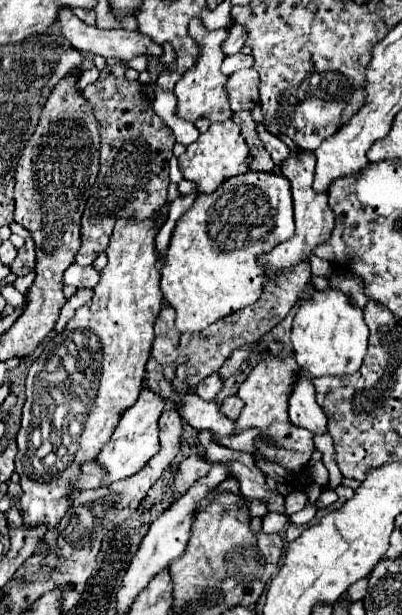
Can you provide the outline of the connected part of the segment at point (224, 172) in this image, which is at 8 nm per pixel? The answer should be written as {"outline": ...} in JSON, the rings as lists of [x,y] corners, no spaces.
{"outline":[[[228,119],[222,123],[210,123],[210,129],[202,133],[194,143],[190,143],[186,151],[178,157],[178,167],[184,179],[196,183],[198,193],[214,193],[222,181],[248,171],[246,157],[248,157],[248,151],[240,135],[240,125]]]}

